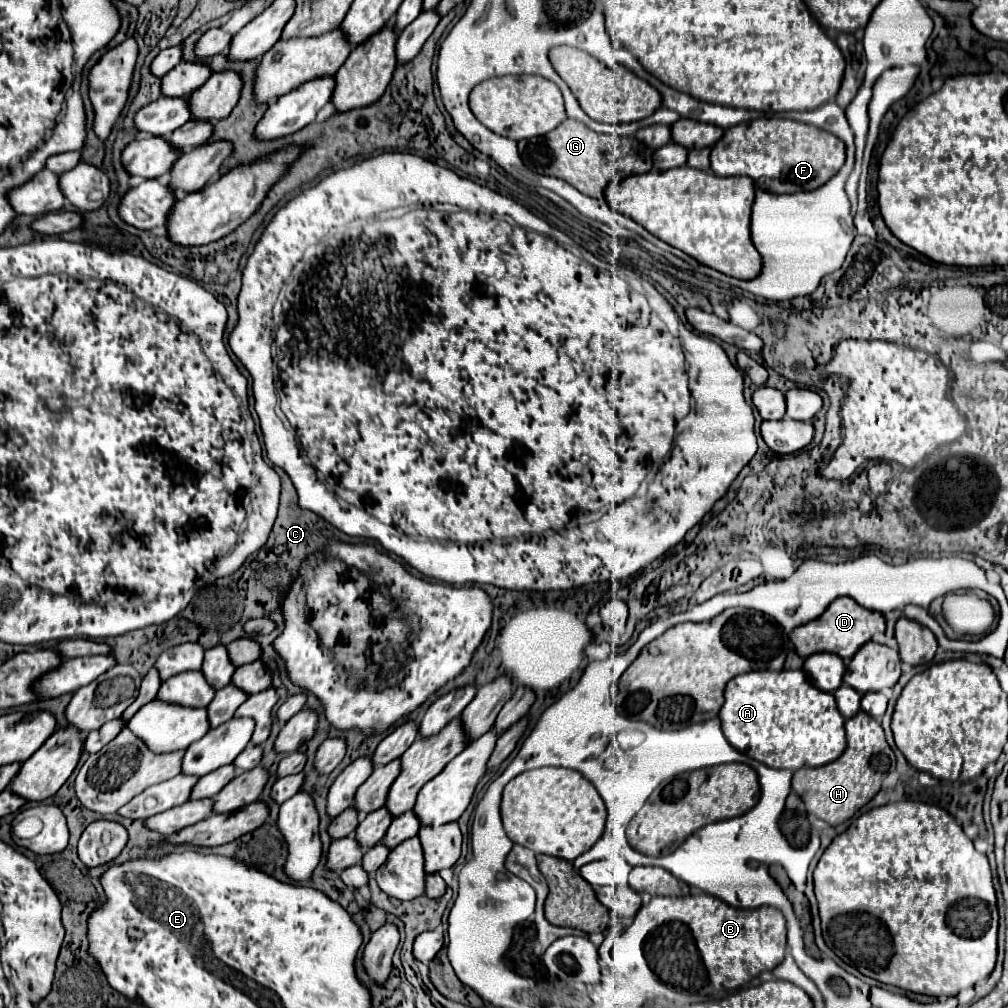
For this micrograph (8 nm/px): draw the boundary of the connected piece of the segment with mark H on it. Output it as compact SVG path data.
M864 711L846 721L846 739L848 747L836 761L824 767L800 769L792 777L792 789L804 801L806 811L830 825L840 825L848 821L860 807L864 807L880 791L882 779L896 763L894 751L886 743L880 723Z

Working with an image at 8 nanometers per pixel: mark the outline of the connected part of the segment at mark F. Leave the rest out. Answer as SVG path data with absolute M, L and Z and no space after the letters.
M760 117L726 129L722 141L718 141L710 153L716 175L748 175L758 189L770 193L816 191L840 171L844 161L846 147L842 139L814 125L780 117Z

